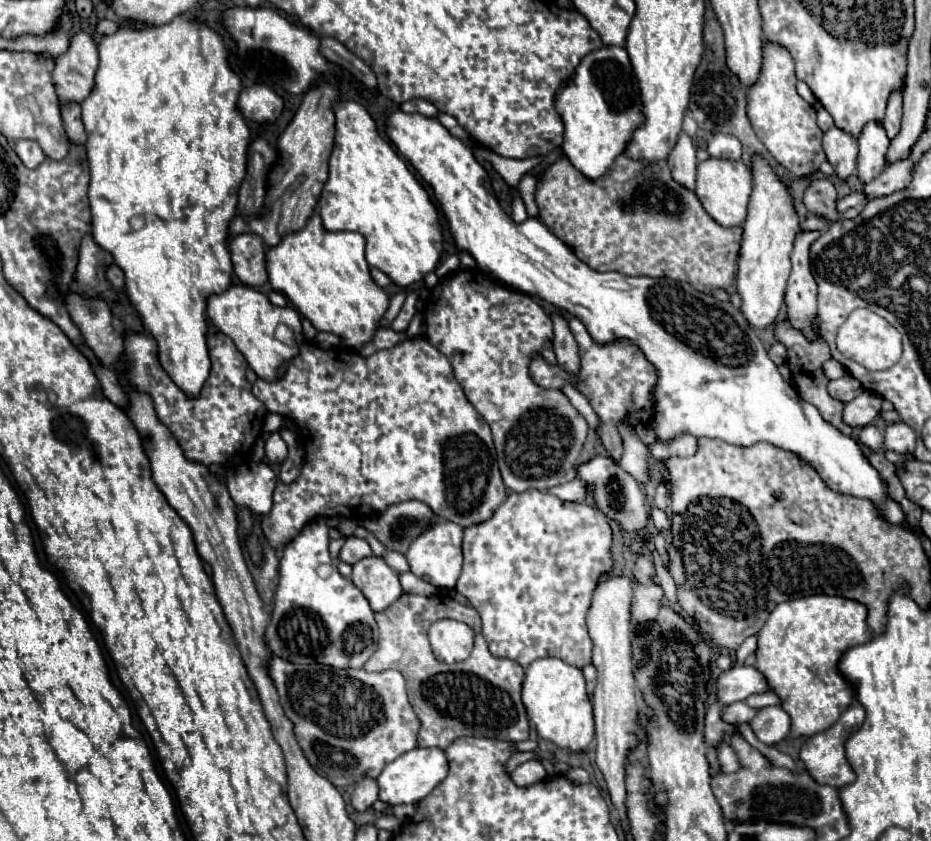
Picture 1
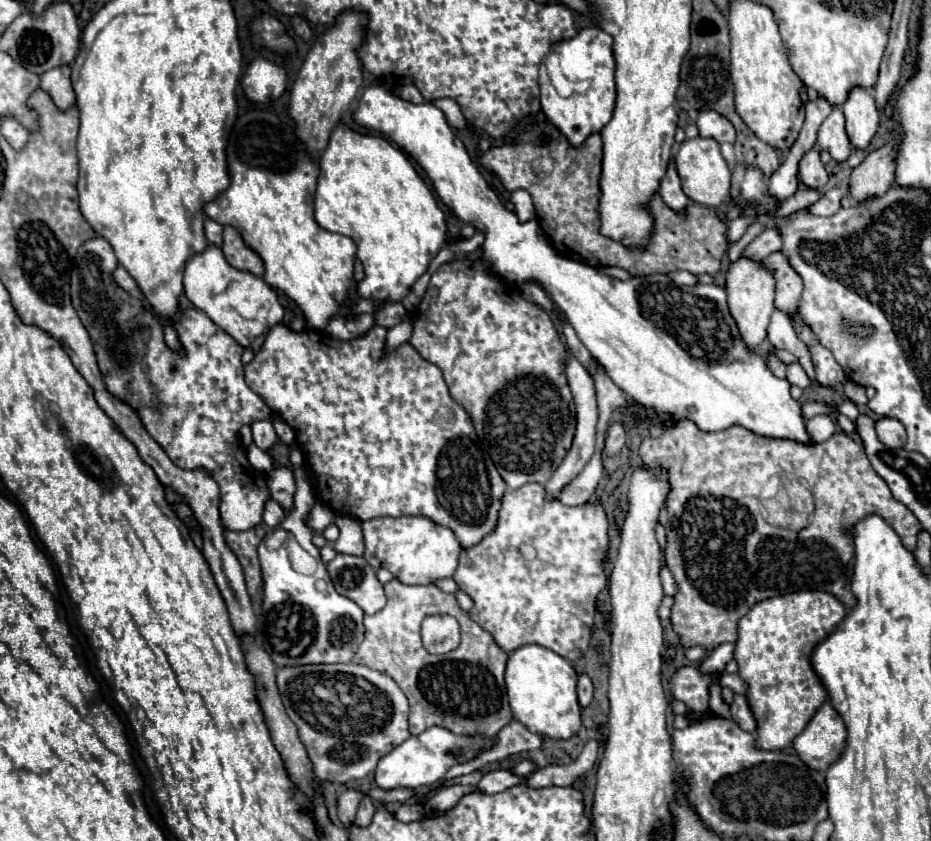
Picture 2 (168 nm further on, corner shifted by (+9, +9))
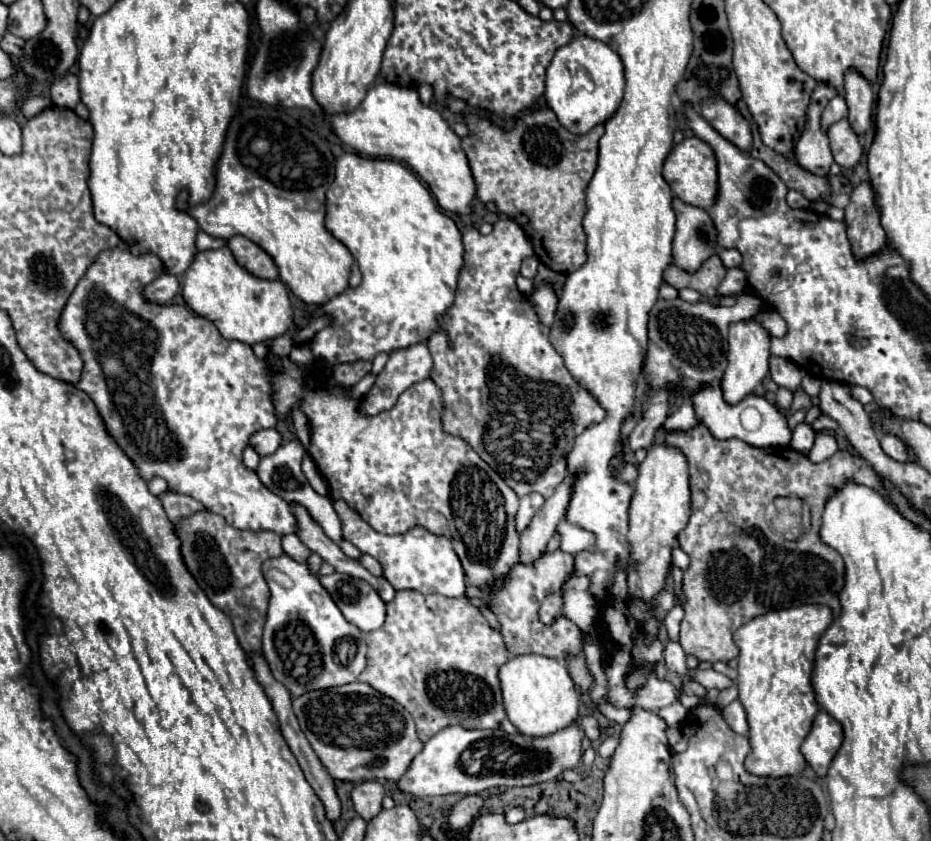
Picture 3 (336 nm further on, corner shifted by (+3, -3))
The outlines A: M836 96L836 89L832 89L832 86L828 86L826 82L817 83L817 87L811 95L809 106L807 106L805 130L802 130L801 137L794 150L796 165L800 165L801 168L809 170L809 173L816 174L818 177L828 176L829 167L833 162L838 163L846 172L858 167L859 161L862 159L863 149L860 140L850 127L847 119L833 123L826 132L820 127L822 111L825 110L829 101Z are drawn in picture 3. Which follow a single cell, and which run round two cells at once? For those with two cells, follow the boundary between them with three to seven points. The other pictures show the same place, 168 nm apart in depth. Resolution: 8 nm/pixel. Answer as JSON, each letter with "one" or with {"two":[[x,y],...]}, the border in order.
{"A":{"two":[[826,132],[829,147],[834,161]]}}

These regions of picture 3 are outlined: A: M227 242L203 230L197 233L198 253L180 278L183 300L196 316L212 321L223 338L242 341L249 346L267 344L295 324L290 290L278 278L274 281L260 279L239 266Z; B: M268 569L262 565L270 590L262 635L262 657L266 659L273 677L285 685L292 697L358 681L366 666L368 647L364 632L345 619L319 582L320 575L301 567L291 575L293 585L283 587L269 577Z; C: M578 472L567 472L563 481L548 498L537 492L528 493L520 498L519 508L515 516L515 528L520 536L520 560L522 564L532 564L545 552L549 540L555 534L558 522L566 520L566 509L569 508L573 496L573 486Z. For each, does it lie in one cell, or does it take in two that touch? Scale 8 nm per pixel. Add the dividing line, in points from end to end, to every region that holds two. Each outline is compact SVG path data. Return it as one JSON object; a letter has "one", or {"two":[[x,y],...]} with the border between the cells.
{"A":{"two":[[225,246],[222,245],[218,248],[198,251]]},"B":"one","C":{"two":[[546,498],[532,517],[519,535]]}}

